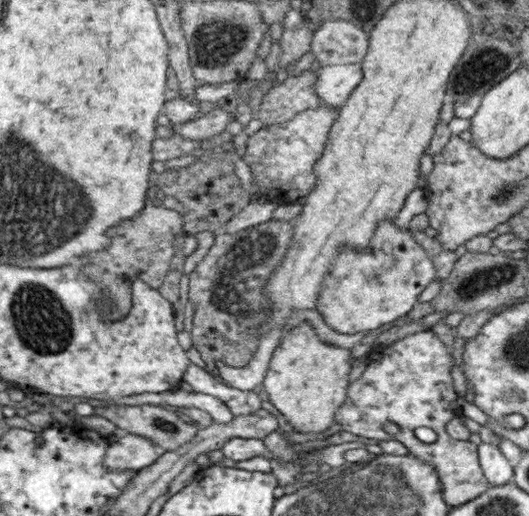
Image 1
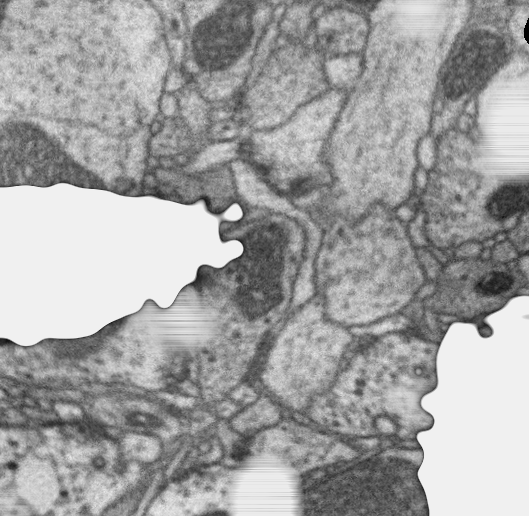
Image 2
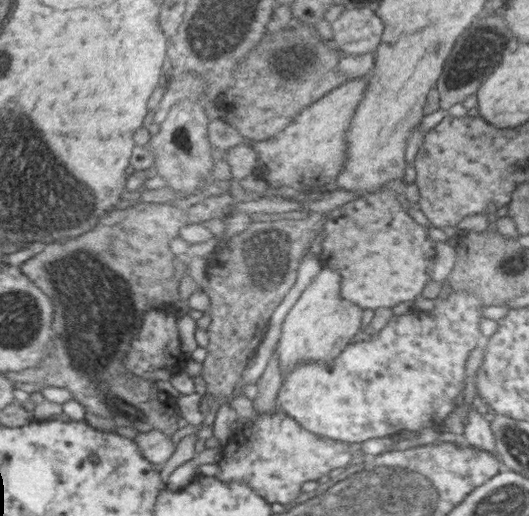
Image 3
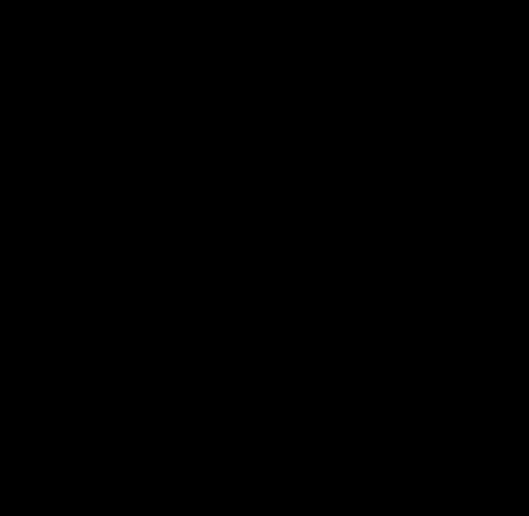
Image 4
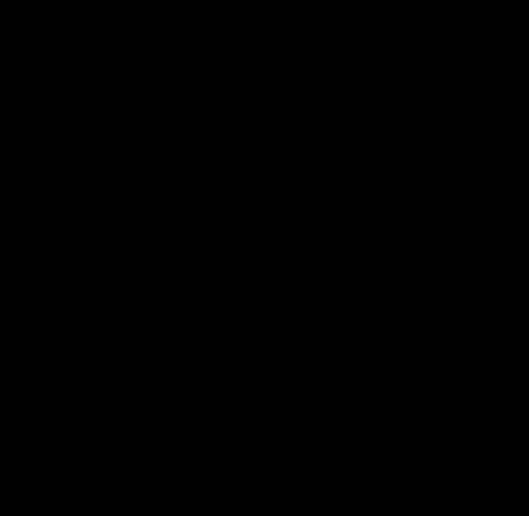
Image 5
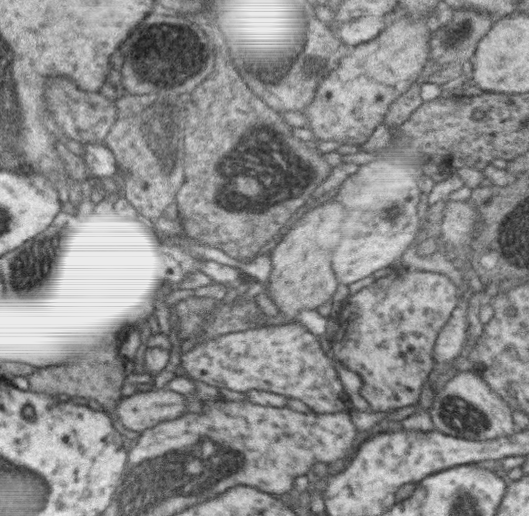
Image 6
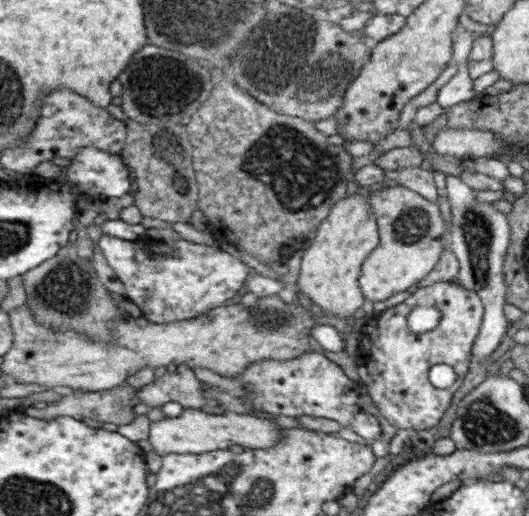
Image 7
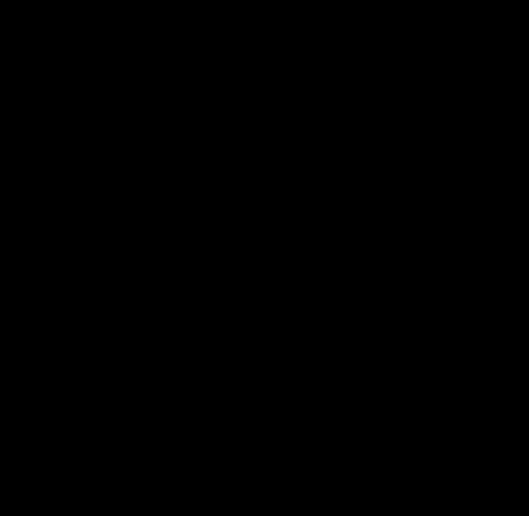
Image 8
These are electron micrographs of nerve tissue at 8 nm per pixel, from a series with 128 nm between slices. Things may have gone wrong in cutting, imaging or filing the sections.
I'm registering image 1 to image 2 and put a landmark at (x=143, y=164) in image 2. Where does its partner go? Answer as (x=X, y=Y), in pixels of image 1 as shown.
(x=134, y=168)

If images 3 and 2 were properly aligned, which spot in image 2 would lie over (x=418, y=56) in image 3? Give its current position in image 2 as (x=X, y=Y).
(x=411, y=51)

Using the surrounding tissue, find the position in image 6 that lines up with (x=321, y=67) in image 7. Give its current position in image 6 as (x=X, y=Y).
(x=308, y=55)

